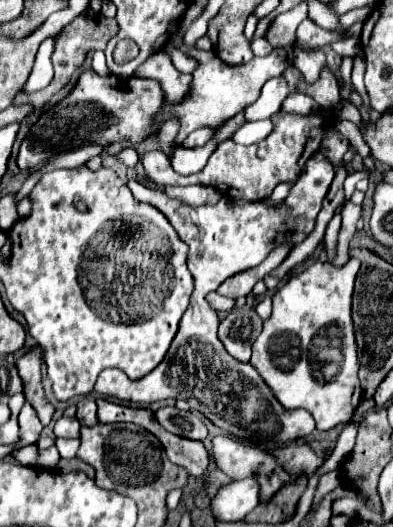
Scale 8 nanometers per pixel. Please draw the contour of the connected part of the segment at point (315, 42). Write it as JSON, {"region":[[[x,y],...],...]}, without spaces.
{"region":[[[310,18],[304,19],[296,30],[296,43],[300,47],[322,47],[332,41],[340,41],[340,37],[334,31],[318,27]]]}

